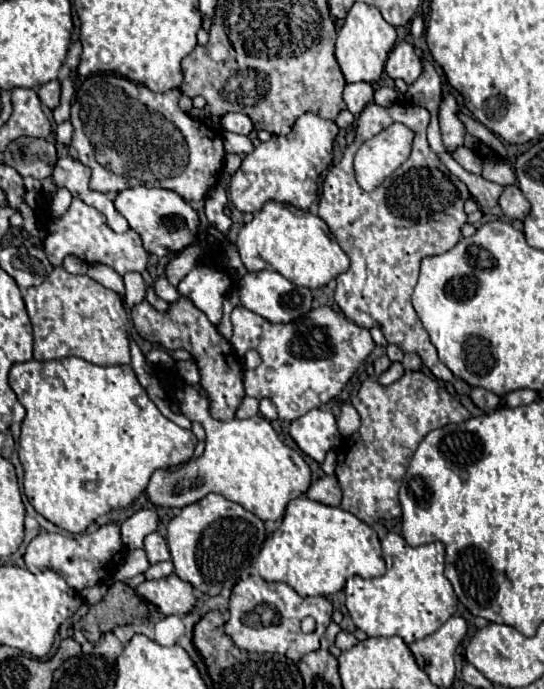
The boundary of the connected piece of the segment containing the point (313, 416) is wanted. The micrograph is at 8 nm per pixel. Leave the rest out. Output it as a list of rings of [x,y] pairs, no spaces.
[[[319,408],[293,420],[289,434],[297,446],[315,462],[323,462],[325,454],[341,442],[335,416]]]

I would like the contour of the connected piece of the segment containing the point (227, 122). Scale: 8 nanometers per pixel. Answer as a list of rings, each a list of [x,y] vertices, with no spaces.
[[[231,112],[231,114],[225,114],[221,118],[221,128],[227,130],[227,132],[235,132],[235,134],[245,134],[247,136],[253,130],[253,124],[245,114]]]

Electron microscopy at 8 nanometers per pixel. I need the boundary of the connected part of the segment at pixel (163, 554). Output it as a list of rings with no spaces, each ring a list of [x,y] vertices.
[[[153,532],[145,538],[145,554],[147,554],[147,560],[149,564],[157,564],[157,562],[163,562],[163,560],[169,560],[171,554],[169,554],[169,548],[167,548],[167,542],[159,536],[159,532]]]

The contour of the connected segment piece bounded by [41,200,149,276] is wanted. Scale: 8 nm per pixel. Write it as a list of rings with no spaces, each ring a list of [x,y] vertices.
[[[73,200],[69,210],[63,216],[57,218],[43,218],[43,224],[47,228],[47,236],[43,240],[43,250],[53,266],[61,266],[65,256],[77,256],[85,262],[97,262],[113,268],[117,274],[125,272],[145,272],[147,268],[147,252],[141,244],[139,234],[133,230],[127,230],[125,234],[117,234],[107,226],[107,220],[103,214],[99,214],[93,206],[87,206],[81,200]]]

